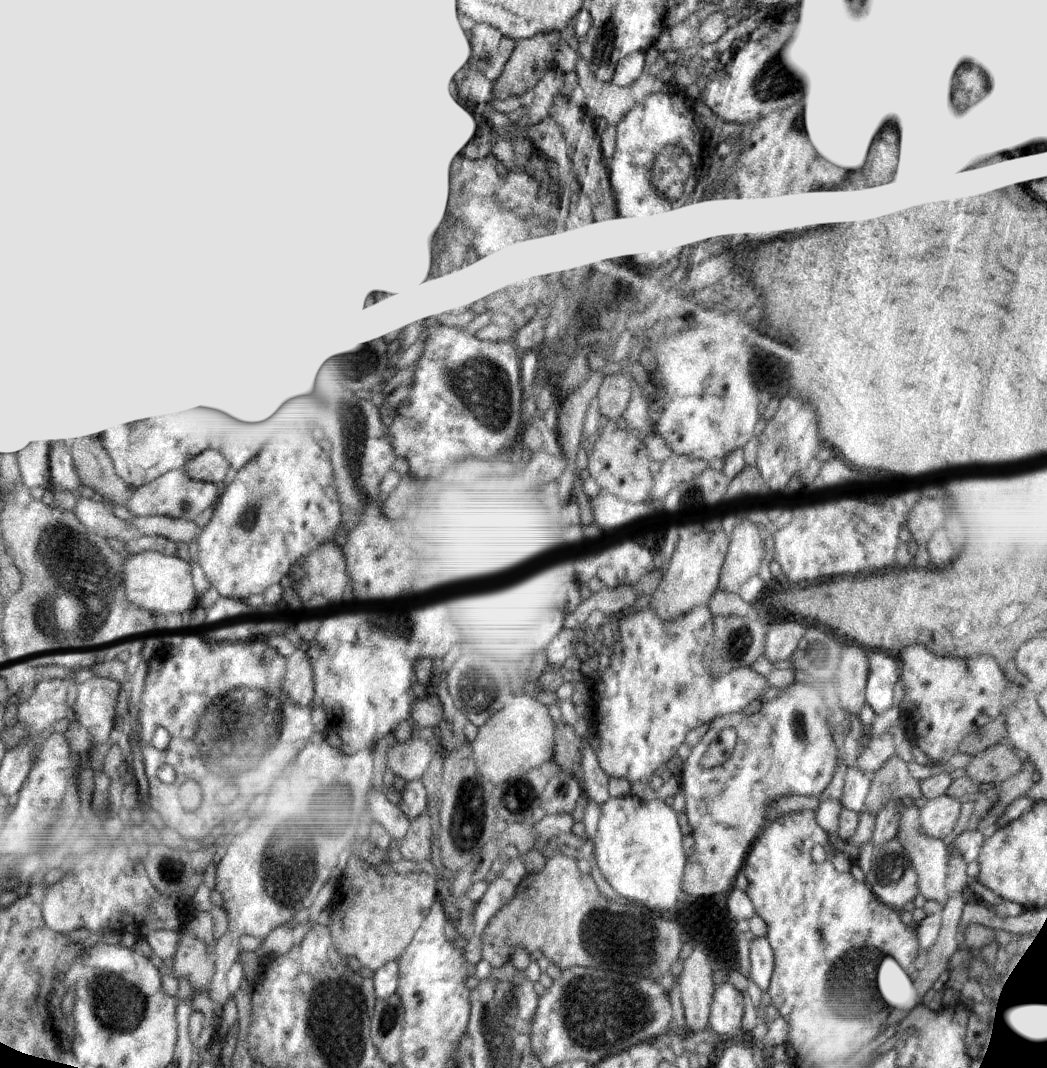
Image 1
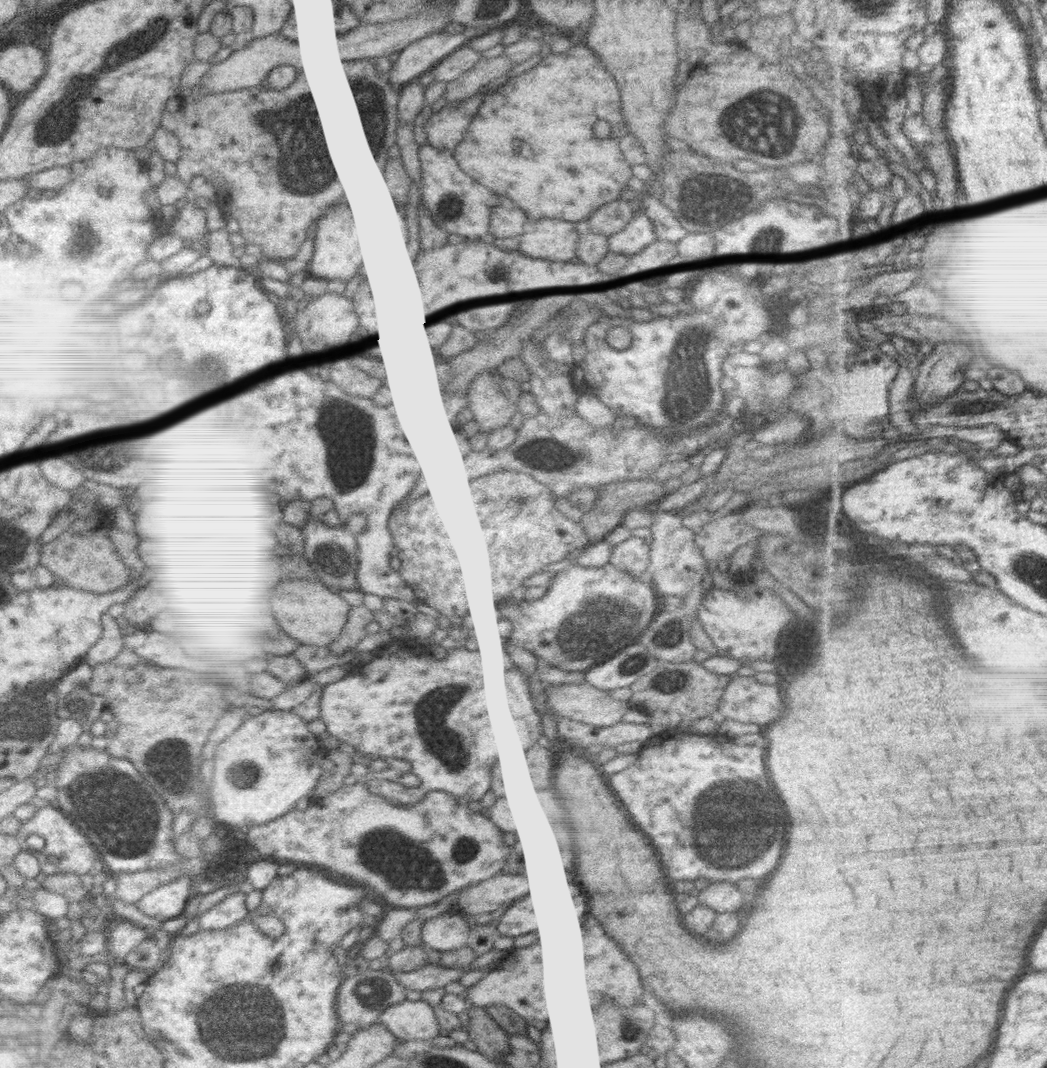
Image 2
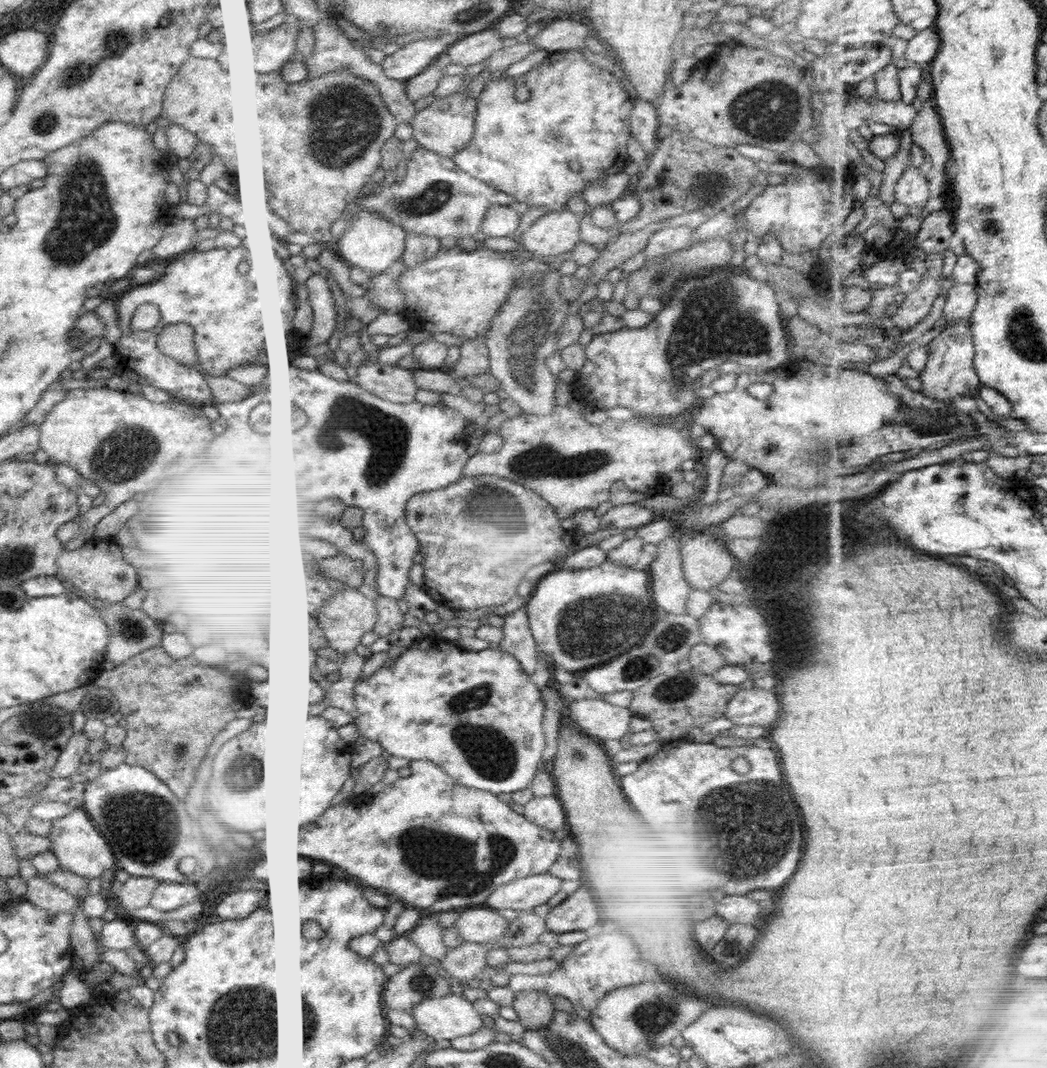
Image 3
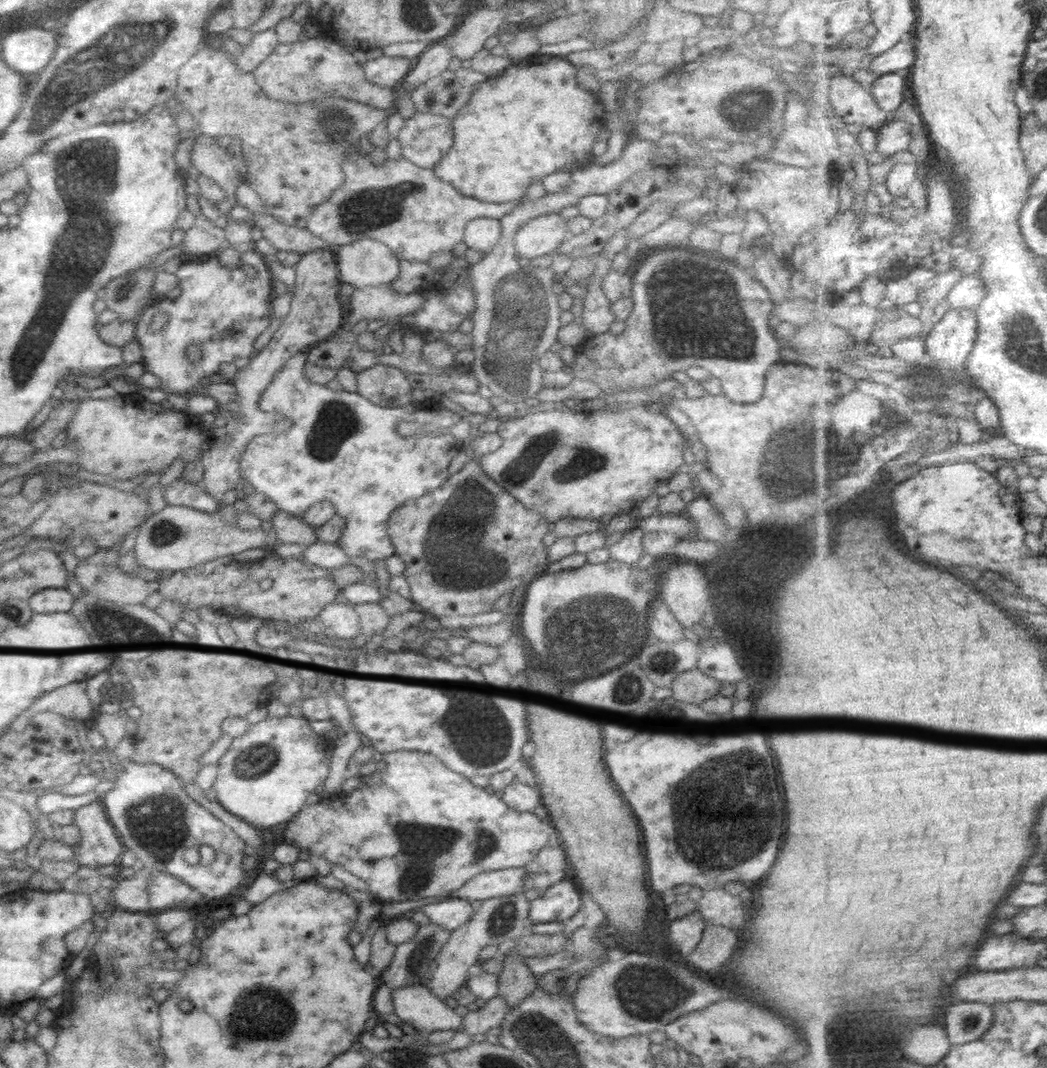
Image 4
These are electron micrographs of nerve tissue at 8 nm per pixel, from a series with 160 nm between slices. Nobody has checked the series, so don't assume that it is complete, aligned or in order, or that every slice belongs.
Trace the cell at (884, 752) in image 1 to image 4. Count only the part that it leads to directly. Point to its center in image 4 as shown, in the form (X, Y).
(450, 913)

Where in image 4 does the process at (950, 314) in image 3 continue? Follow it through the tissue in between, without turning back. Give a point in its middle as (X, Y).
(970, 292)

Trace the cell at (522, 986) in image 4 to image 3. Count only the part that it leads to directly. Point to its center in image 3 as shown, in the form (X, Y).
(535, 1009)

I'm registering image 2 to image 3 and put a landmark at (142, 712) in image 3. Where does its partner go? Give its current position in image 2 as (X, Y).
(125, 713)

